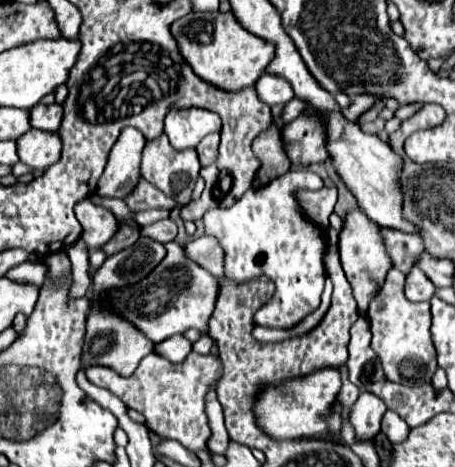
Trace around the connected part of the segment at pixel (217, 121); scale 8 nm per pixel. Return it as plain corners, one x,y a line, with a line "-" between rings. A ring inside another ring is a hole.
173,108
165,116
165,134
173,148
195,148
207,134
221,130
221,118
203,108

